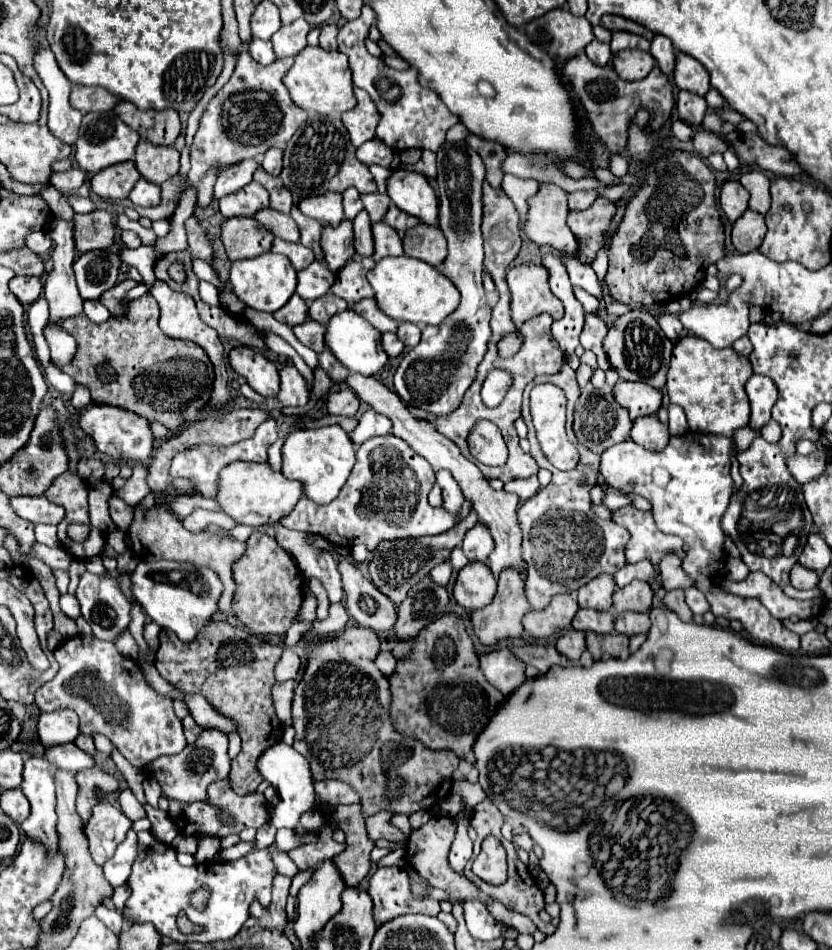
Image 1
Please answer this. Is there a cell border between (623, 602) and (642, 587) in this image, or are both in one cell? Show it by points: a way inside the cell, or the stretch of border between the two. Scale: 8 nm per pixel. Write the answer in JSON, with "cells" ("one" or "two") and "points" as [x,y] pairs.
{"cells":"one","points":[[631,592]]}

